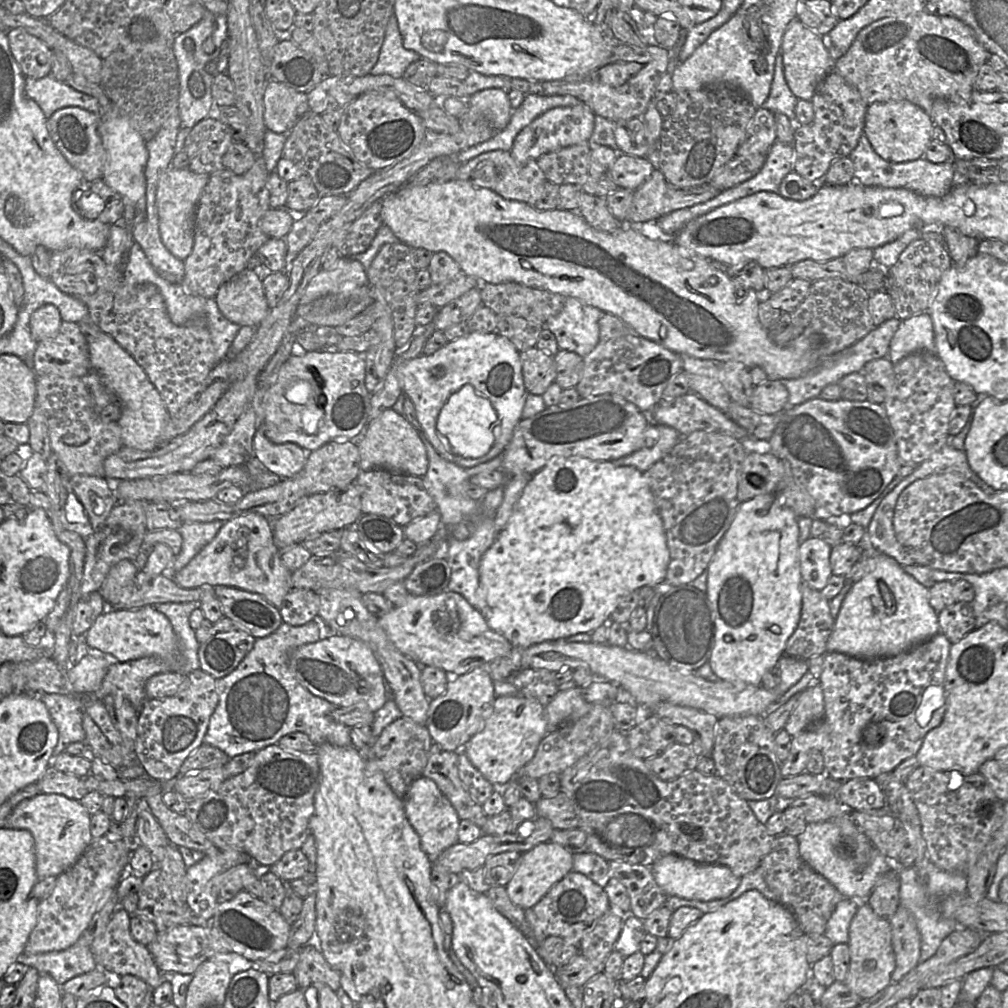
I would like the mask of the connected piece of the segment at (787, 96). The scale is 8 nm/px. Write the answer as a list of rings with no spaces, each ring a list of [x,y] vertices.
[[[780,49],[775,61],[774,75],[771,83],[770,93],[768,100],[764,103],[764,107],[773,114],[784,114],[796,128],[797,122],[795,107],[797,101],[798,98],[792,93],[785,80],[782,54]]]

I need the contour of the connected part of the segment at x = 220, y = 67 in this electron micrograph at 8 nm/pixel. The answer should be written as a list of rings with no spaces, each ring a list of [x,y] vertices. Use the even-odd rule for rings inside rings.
[[[205,8],[202,19],[185,33],[176,35],[173,51],[178,65],[180,91],[179,91],[179,115],[181,127],[193,128],[198,122],[210,116],[214,112],[214,99],[211,86],[214,77],[220,73],[226,73],[228,56],[223,56],[223,62],[218,61],[223,41],[227,38],[227,15],[213,14]],[[211,38],[215,51],[207,54],[203,51],[203,43]]]

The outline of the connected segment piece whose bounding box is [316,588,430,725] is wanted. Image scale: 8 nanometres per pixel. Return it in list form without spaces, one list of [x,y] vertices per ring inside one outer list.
[[[334,588],[316,592],[320,596],[318,617],[334,633],[358,639],[372,650],[390,688],[391,699],[397,704],[403,717],[409,718],[417,724],[425,725],[430,700],[425,695],[421,684],[421,666],[402,654],[389,640],[378,622],[378,616],[372,614],[364,605],[362,601],[363,594],[356,590]]]

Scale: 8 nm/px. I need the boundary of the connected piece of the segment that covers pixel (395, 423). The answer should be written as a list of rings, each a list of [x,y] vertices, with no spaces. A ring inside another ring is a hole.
[[[392,408],[371,420],[358,439],[361,471],[381,468],[391,472],[424,477],[428,470],[428,456],[424,442],[404,415]]]

